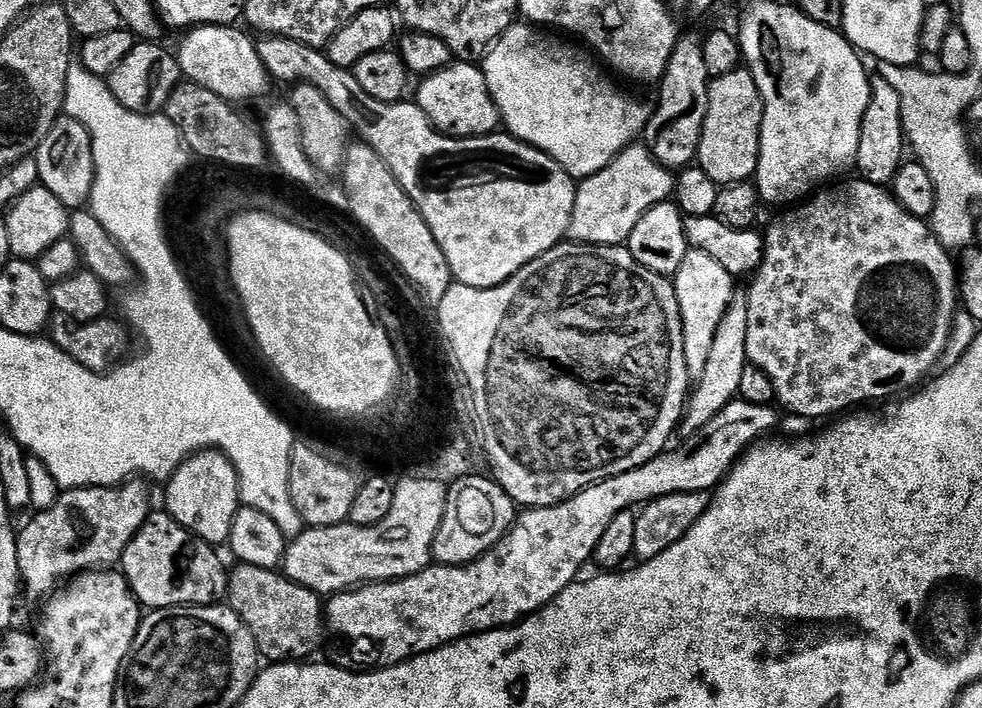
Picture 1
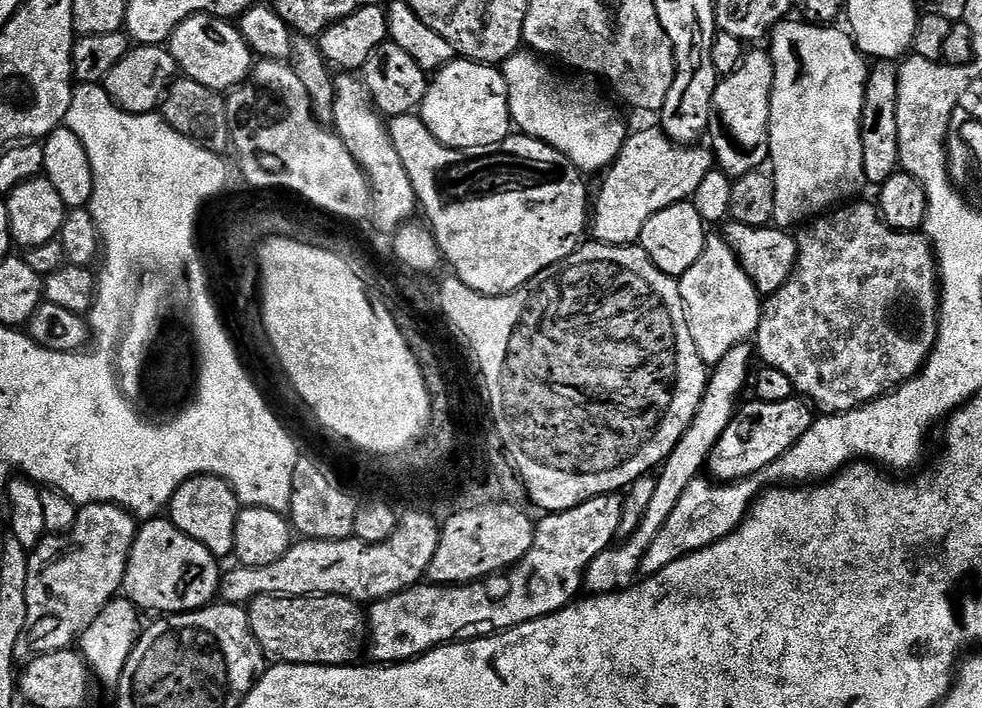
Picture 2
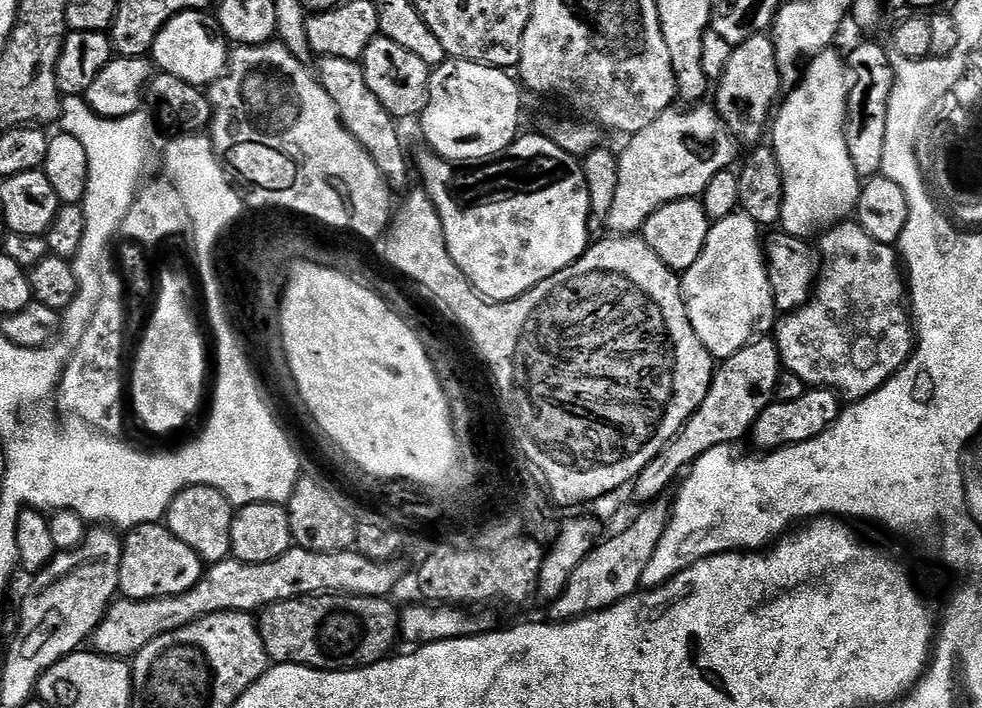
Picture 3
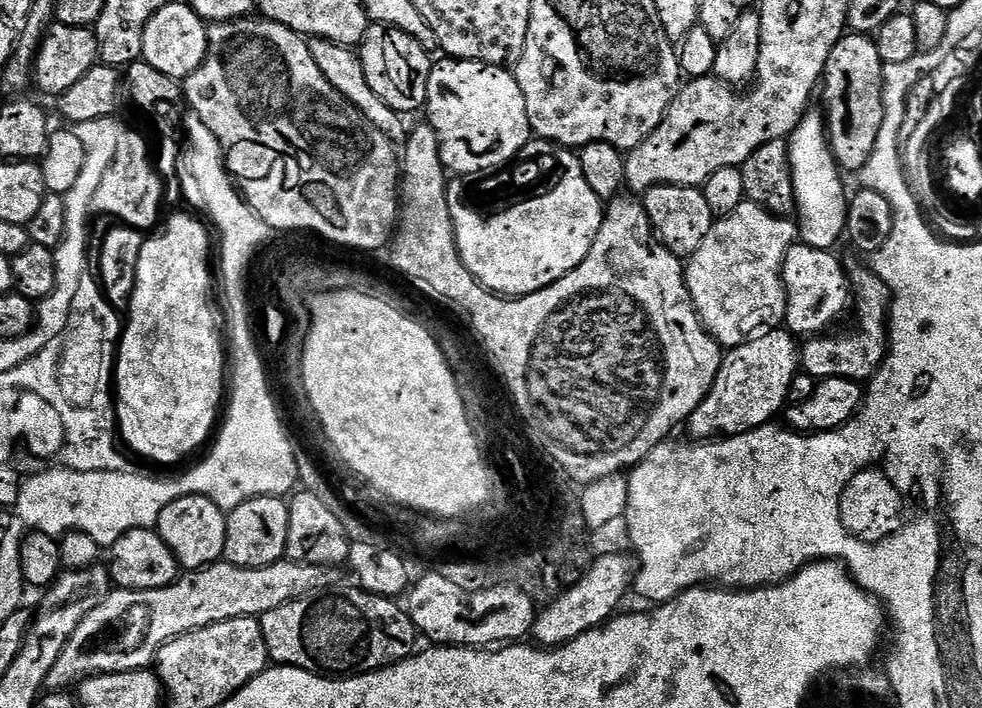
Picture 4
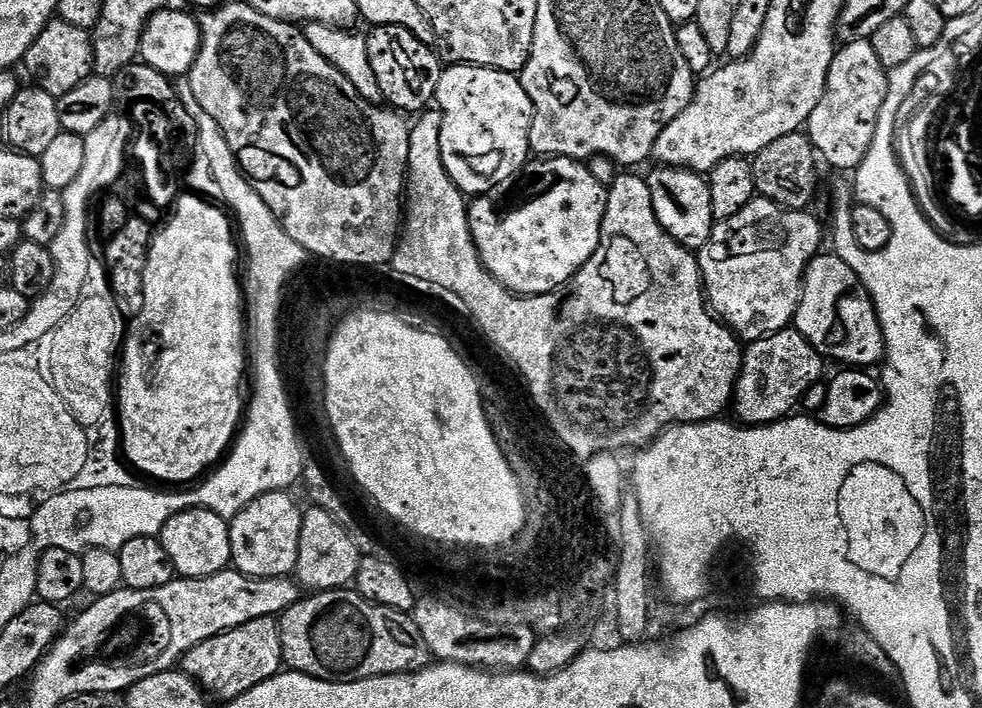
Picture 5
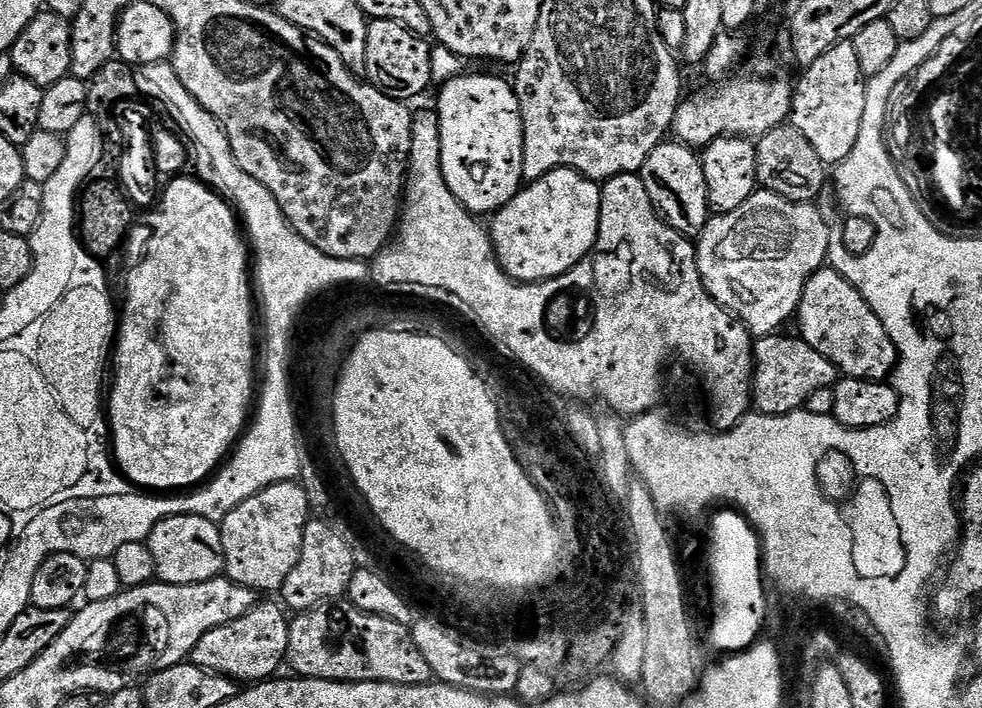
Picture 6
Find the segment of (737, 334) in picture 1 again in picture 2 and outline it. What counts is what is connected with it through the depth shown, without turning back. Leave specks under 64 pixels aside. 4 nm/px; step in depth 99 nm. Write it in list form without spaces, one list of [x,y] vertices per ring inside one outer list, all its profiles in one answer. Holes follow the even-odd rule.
[[[737,346],[729,349],[721,360],[715,361],[713,368],[716,369],[707,377],[703,396],[699,400],[696,412],[692,415],[692,420],[688,423],[688,428],[681,434],[680,440],[673,446],[671,452],[668,453],[667,460],[659,469],[661,472],[660,477],[656,480],[656,489],[653,490],[648,504],[646,500],[646,507],[643,509],[640,523],[636,525],[636,531],[625,539],[628,541],[621,548],[616,548],[617,546],[603,548],[584,569],[582,581],[584,580],[589,593],[615,592],[625,587],[640,572],[640,560],[644,556],[645,550],[648,549],[650,542],[654,540],[658,530],[669,517],[678,498],[682,498],[686,486],[690,486],[692,481],[701,475],[708,453],[716,444],[717,438],[724,433],[726,426],[732,421],[732,417],[736,415],[738,401],[741,399],[741,397],[739,398],[740,391],[746,388],[750,380],[748,363],[751,360],[754,360],[753,349],[748,346]]]

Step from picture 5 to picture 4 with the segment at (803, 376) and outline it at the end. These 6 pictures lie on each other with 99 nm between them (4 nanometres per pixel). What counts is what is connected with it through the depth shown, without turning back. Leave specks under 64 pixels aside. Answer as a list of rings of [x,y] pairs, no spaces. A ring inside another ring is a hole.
[[[776,326],[753,335],[743,344],[731,349],[720,361],[720,369],[711,390],[706,393],[704,401],[692,411],[686,421],[686,429],[688,428],[689,434],[692,435],[689,437],[707,442],[725,436],[736,436],[739,432],[749,432],[751,428],[761,428],[763,424],[775,421],[780,407],[782,412],[788,404],[788,391],[798,371],[798,344],[796,348],[795,342],[797,343],[793,333]]]

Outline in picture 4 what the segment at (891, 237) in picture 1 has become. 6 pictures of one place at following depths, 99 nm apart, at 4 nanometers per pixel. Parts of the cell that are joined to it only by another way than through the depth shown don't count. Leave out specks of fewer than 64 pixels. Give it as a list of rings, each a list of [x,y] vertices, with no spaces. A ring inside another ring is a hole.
[[[871,267],[851,269],[850,272],[850,288],[854,293],[854,312],[856,308],[856,329],[849,336],[828,336],[832,334],[824,334],[819,338],[812,338],[807,341],[808,344],[802,348],[802,368],[809,376],[813,378],[823,378],[826,376],[837,376],[838,378],[846,378],[847,380],[855,380],[857,382],[871,381],[876,375],[876,371],[880,369],[880,363],[886,355],[886,313],[890,308],[890,296],[885,286],[876,277],[876,273]]]

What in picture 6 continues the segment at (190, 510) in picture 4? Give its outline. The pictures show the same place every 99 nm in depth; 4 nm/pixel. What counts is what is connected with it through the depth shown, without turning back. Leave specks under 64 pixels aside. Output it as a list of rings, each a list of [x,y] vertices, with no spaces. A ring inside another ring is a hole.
[[[167,516],[152,527],[146,541],[154,554],[156,580],[161,584],[197,584],[224,572],[224,551],[217,521],[201,516]]]

